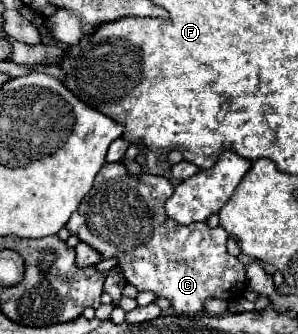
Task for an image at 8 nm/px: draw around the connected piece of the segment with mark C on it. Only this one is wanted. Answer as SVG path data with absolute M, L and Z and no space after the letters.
M124 162L106 164L96 176L92 190L84 196L84 202L80 204L76 214L72 214L72 218L68 220L66 228L82 242L96 248L104 258L118 258L118 266L122 268L130 284L134 284L138 290L150 290L158 298L168 298L176 314L202 314L204 300L208 298L240 300L246 290L248 278L244 264L238 258L230 256L226 250L226 230L222 226L210 228L206 222L180 226L176 220L168 218L164 212L164 202L168 200L170 192L174 192L174 186L164 176L134 176L126 170Z

